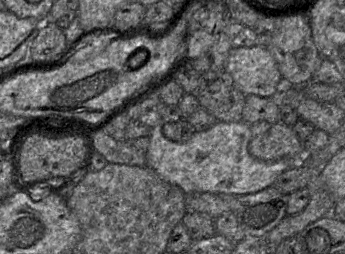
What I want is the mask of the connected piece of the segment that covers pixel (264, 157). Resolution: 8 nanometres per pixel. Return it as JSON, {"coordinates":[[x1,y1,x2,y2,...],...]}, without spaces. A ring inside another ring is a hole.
{"coordinates":[[259,121,250,125,250,154,261,161,301,160,305,155,303,141,293,126,281,122]]}

